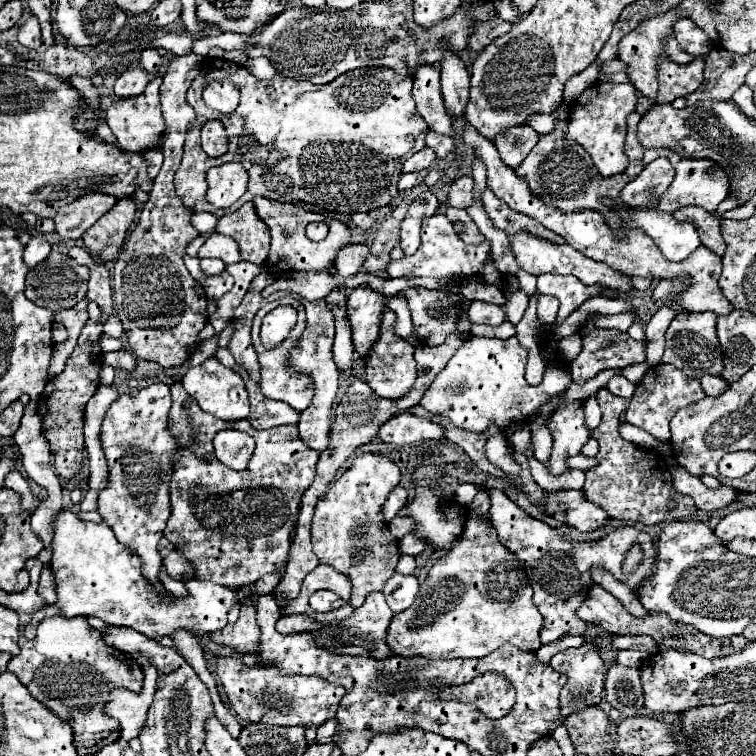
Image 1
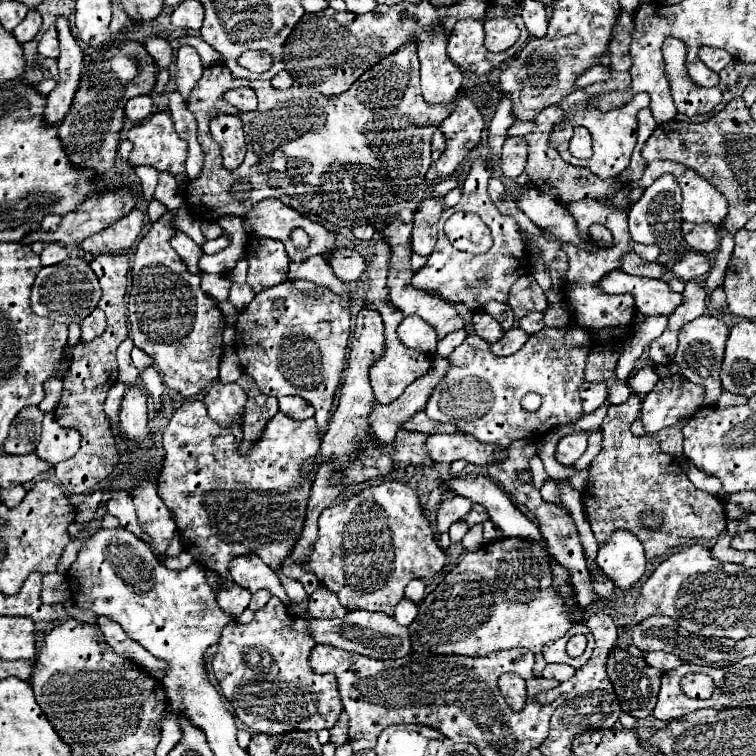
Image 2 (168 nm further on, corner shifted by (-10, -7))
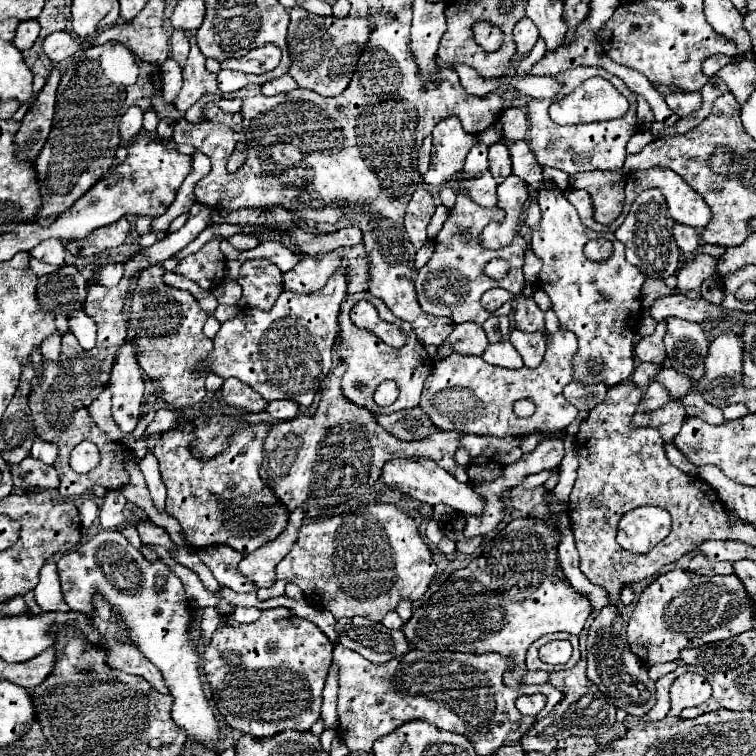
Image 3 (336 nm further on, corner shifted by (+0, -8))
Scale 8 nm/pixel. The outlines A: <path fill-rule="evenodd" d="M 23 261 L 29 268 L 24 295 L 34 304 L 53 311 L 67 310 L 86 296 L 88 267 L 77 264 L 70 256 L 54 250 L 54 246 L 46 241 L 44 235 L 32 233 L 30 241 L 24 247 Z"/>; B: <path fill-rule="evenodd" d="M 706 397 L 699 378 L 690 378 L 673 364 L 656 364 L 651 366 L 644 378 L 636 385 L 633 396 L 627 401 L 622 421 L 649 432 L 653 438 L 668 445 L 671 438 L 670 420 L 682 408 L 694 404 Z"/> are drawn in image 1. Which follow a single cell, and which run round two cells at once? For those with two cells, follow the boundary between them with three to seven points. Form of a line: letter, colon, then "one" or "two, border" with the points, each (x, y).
A: two, border (53, 249), (40, 263), (29, 269)
B: one

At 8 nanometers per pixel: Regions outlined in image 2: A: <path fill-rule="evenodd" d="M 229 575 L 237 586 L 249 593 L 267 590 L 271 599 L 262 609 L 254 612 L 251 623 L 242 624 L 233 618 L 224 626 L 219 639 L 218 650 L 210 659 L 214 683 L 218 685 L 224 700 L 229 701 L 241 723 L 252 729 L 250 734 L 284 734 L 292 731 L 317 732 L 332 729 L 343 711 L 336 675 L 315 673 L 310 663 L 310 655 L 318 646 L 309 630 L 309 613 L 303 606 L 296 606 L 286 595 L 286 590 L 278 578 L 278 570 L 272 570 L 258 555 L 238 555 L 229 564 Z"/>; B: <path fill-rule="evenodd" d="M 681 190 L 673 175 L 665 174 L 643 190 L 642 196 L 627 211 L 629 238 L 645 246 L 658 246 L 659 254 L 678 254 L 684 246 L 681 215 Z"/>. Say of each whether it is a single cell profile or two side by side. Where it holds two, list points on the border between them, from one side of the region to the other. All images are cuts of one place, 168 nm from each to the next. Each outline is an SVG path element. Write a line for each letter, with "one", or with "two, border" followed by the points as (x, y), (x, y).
A: two, border (271, 596), (274, 595), (292, 613), (306, 619)
B: one

